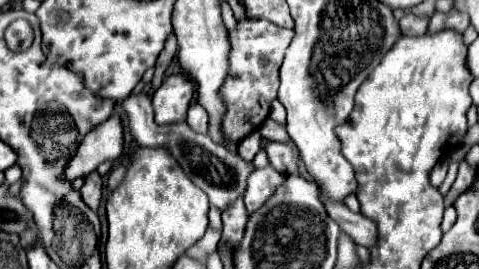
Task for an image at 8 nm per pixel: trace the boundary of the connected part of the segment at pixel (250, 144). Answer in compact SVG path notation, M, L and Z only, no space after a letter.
M260 132L252 133L244 138L238 145L238 153L249 163L253 161L257 152L261 150L261 134Z

